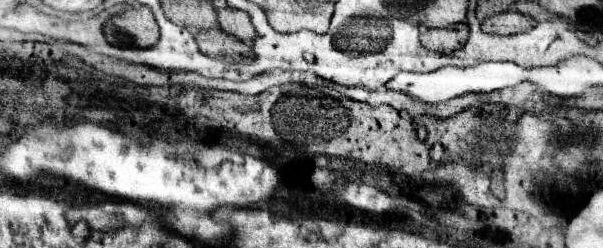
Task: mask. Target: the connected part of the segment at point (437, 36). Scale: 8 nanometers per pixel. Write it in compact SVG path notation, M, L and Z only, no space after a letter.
M457 24L451 28L435 28L421 34L421 44L427 50L433 50L439 54L451 54L467 42L467 34L469 34L467 24Z

